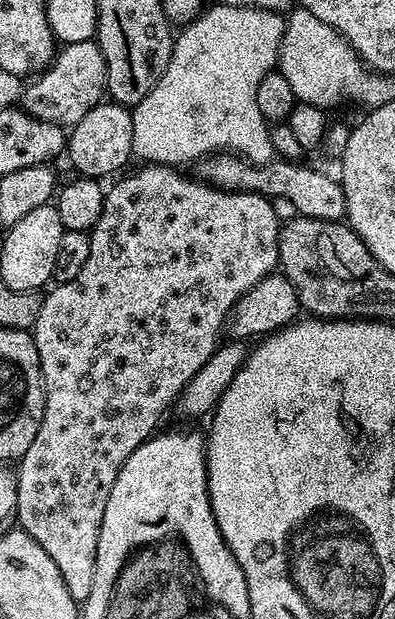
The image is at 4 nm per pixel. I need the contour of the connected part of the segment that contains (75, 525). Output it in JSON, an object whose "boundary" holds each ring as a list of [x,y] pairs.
{"boundary":[[[145,163],[137,172],[129,176],[121,175],[115,181],[117,184],[105,191],[102,218],[98,218],[90,233],[90,259],[86,261],[86,266],[82,266],[78,278],[65,284],[56,284],[53,292],[43,297],[42,310],[38,312],[36,324],[30,330],[40,355],[40,369],[44,379],[44,413],[42,426],[38,426],[34,442],[30,442],[30,450],[26,450],[26,454],[18,461],[16,518],[22,531],[30,534],[30,538],[34,538],[34,542],[38,542],[38,546],[50,554],[54,566],[58,566],[58,574],[62,574],[62,582],[66,582],[66,590],[70,590],[70,598],[78,602],[90,598],[90,589],[94,587],[102,514],[106,514],[106,502],[110,498],[110,489],[114,487],[114,478],[118,478],[118,470],[122,470],[122,462],[126,462],[126,458],[130,458],[130,454],[134,454],[134,450],[138,450],[138,446],[145,444],[149,436],[157,431],[156,423],[163,418],[164,411],[175,405],[180,399],[180,391],[187,386],[190,378],[194,378],[194,374],[198,374],[198,370],[210,362],[222,343],[220,332],[222,336],[237,302],[255,284],[262,282],[262,278],[273,275],[280,262],[278,242],[282,220],[276,217],[277,205],[271,199],[254,192],[216,188],[199,178],[191,176],[191,180],[180,172],[183,171],[166,164]]]}

